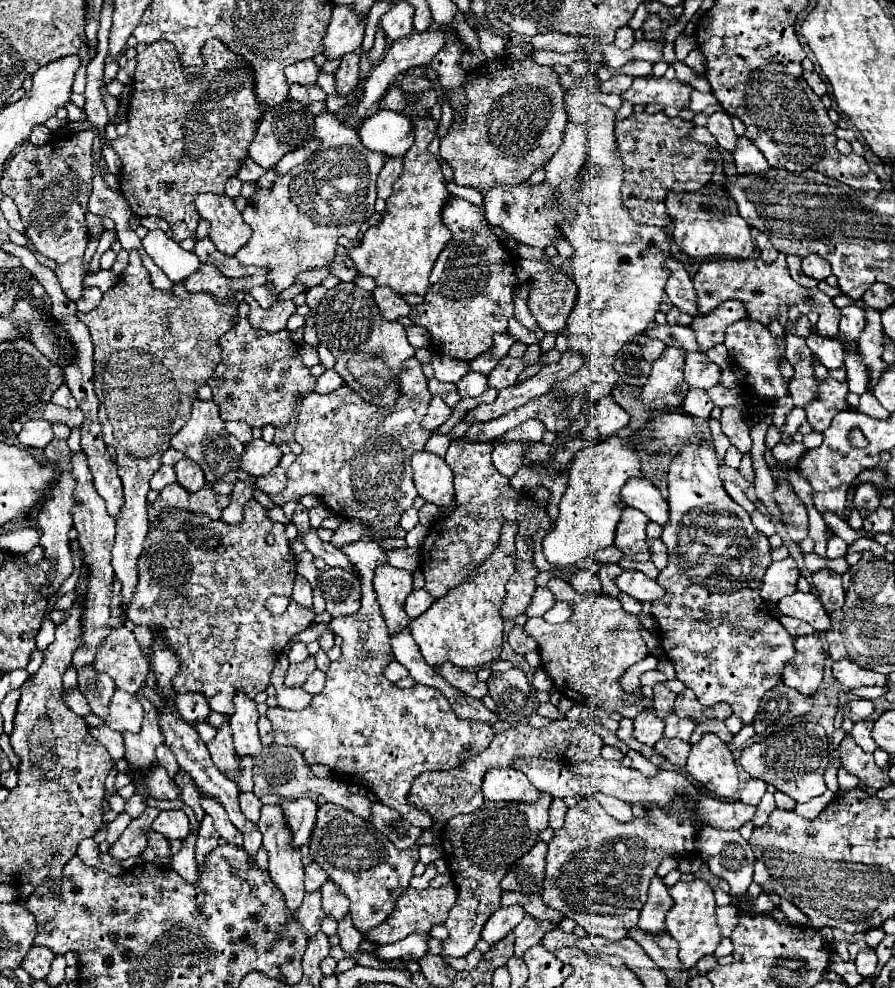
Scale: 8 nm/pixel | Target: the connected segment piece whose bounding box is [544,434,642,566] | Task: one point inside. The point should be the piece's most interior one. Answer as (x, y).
(590, 509)

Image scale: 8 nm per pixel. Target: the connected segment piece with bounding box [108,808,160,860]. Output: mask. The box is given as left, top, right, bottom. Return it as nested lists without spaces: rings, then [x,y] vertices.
[[[146,808],[146,812],[140,818],[130,822],[130,826],[122,832],[118,842],[108,850],[108,854],[114,860],[126,860],[130,856],[142,854],[146,848],[146,830],[150,828],[158,814],[160,814],[158,808]]]

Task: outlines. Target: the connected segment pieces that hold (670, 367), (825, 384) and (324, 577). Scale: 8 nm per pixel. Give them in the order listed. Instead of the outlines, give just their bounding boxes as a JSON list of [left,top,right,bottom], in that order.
[[640,346,690,410],[804,376,850,432],[318,568,360,618]]

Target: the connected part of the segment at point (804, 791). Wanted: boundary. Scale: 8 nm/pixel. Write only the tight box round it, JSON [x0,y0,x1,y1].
[740,722,830,802]

